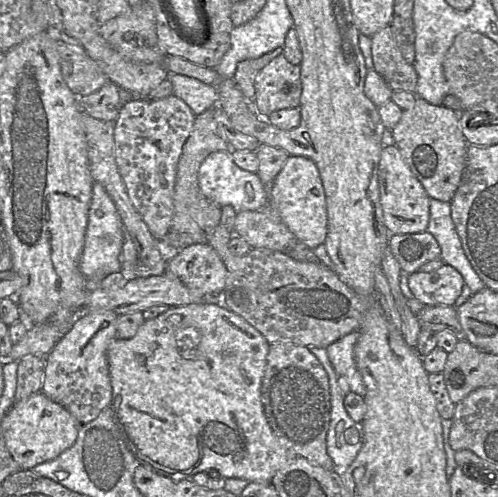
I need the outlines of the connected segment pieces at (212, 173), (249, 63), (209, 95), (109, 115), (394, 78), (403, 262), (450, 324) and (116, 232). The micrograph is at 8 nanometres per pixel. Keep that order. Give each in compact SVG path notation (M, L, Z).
M232 150L209 154L199 168L198 183L201 193L206 198L219 206L230 205L237 213L258 210L269 204L266 185L262 183L256 172L243 170L234 163Z
M283 47L276 48L258 58L243 60L237 64L233 80L246 100L252 105L257 115L259 115L259 113L255 101L255 76L263 67L280 54L283 54Z
M168 73L167 79L173 86L172 95L183 100L194 115L197 116L218 105L218 93L215 87L176 73Z
M108 81L99 90L79 98L82 111L108 122L115 122L122 107L120 88Z
M391 27L379 30L371 42L373 69L393 91L416 93L417 73L400 52Z
M427 231L391 235L389 250L397 260L402 273L408 276L418 272L423 264L440 259L441 255L439 244Z
M424 306L416 318L421 329L431 330L435 333L448 330L458 341L465 339L457 309L453 306Z
M94 182L85 242L79 262L79 269L89 283L89 290L99 287L99 283L110 274L121 271L120 255L124 234L124 224L114 201L100 183Z

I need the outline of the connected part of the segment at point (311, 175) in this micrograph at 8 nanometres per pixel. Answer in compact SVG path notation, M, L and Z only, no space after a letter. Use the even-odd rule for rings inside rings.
M289 155L270 185L270 205L300 243L314 250L325 242L328 231L325 192L318 168L310 158Z

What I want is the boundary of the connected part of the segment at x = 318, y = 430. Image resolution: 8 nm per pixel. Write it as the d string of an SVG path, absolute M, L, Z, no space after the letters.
M282 342L270 344L261 383L261 402L273 433L292 456L304 457L327 470L335 469L326 444L331 414L329 378L307 347Z

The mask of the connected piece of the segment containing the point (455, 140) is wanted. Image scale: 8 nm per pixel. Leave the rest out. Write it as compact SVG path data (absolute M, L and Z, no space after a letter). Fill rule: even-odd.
M417 97L414 106L403 111L391 134L429 198L450 203L461 183L468 150L468 143L460 128L459 113Z

